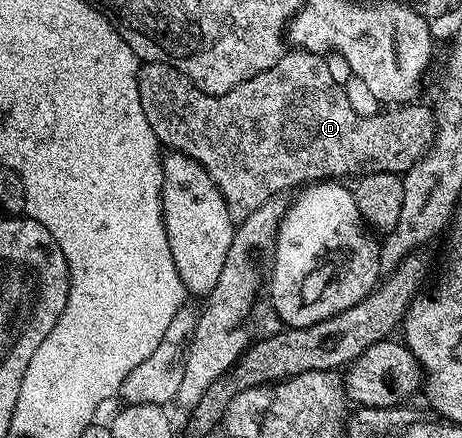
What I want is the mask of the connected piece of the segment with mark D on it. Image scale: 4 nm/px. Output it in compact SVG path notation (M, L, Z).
M306 49L285 52L275 67L239 83L239 87L223 95L205 93L195 87L187 75L158 61L138 68L137 86L143 115L147 115L147 123L151 123L158 142L167 145L168 150L195 159L209 172L237 223L247 219L251 211L263 207L267 199L284 194L284 189L322 180L321 169L329 169L328 176L333 179L342 178L343 173L359 168L364 161L385 171L404 171L421 158L433 141L433 111L428 104L409 103L394 108L397 109L394 113L382 111L373 117L355 115L345 87L331 79L326 58L319 53L308 53Z

